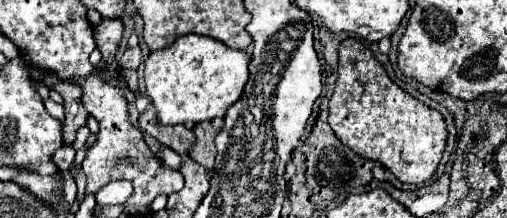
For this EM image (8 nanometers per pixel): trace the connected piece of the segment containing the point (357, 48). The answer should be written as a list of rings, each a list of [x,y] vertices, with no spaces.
[[[346,38],[338,54],[338,80],[330,98],[328,122],[340,142],[362,158],[380,162],[400,182],[424,184],[430,180],[440,164],[448,136],[442,114],[396,86],[372,50],[354,38]]]

